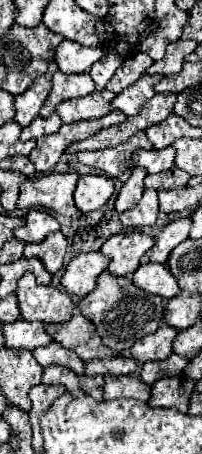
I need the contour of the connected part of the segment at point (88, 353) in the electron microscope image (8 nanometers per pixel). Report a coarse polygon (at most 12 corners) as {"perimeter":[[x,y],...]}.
{"perimeter":[[82,314],[48,324],[46,332],[84,362],[110,352]]}

